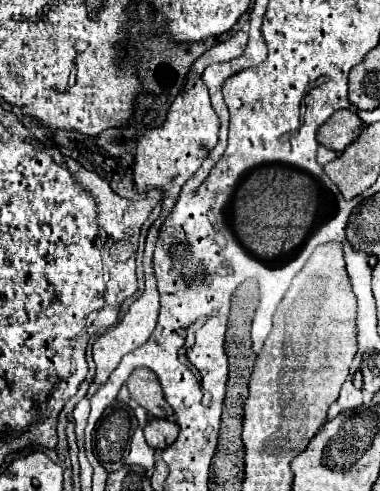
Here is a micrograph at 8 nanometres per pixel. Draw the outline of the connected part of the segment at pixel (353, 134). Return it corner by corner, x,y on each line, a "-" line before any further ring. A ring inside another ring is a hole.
338,110
324,126
320,126
318,142
334,152
342,152
360,136
362,128
364,122
354,110

